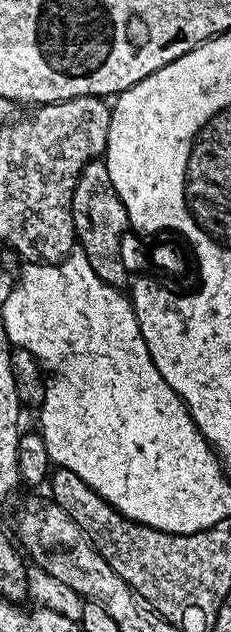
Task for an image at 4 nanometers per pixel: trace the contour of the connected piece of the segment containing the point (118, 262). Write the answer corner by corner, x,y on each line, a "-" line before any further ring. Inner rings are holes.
103,158
89,161
77,177
72,194
72,216
79,250
84,252
86,261
90,261
90,269
112,287
127,288
130,274
120,252
120,238
129,230
128,214
118,197
118,189
114,189
114,181
110,181
110,169

